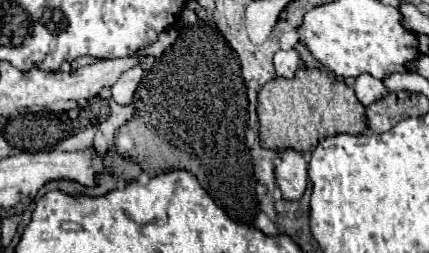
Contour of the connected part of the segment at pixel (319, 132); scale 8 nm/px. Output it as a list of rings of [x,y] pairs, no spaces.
[[[298,69],[292,79],[272,79],[258,93],[260,143],[264,149],[312,151],[320,139],[340,133],[360,135],[366,129],[364,105],[356,99],[352,87],[322,69]]]

